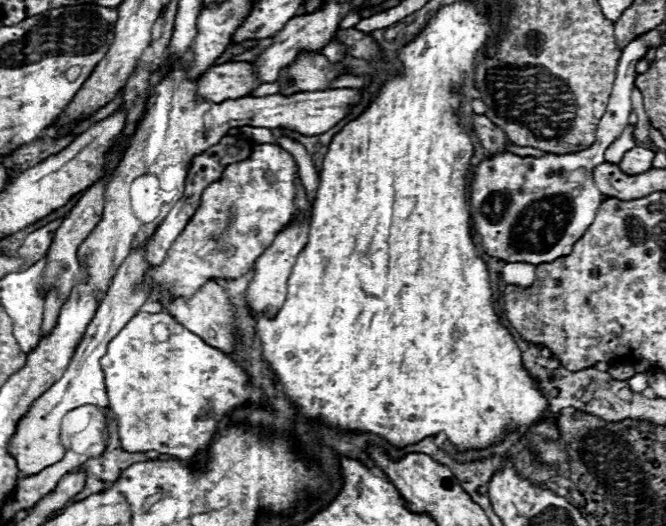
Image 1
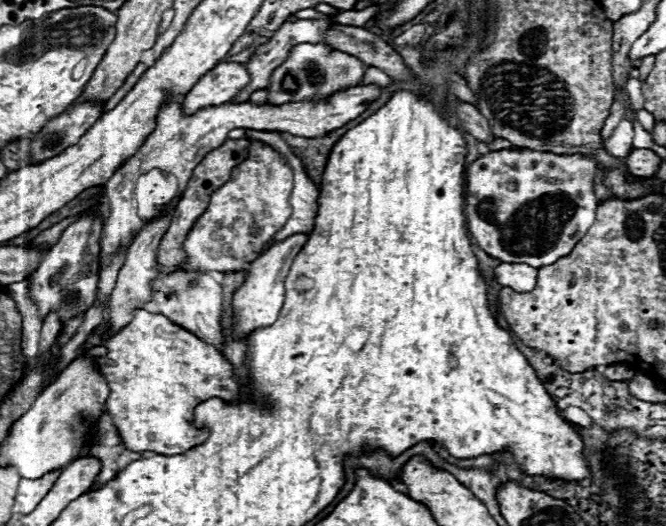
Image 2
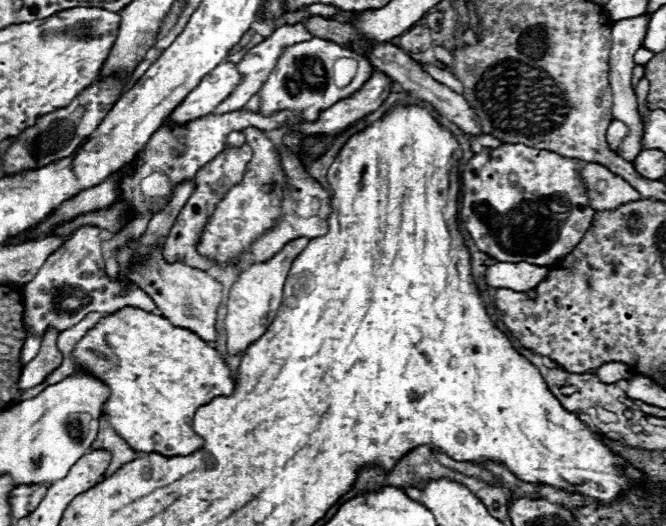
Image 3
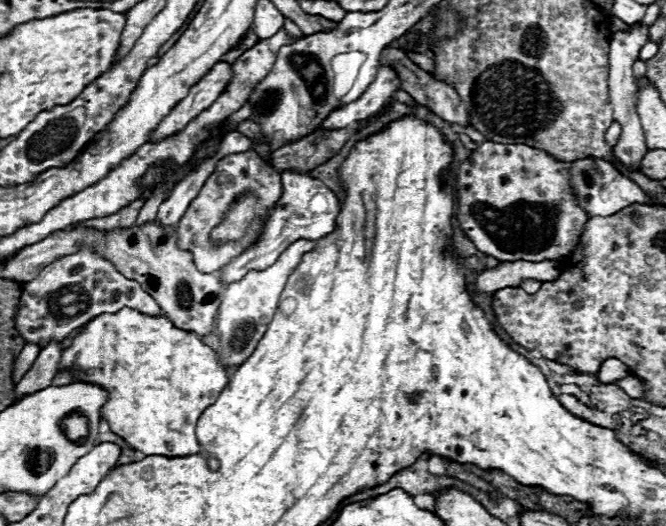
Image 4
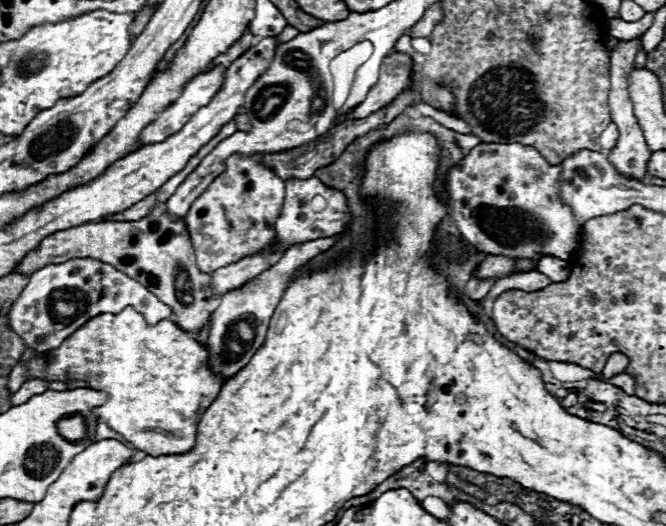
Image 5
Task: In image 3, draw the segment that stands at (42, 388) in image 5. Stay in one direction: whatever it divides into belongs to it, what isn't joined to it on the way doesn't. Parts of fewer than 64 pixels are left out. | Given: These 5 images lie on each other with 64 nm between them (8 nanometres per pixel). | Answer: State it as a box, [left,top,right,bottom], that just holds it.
[18,328,62,390]

